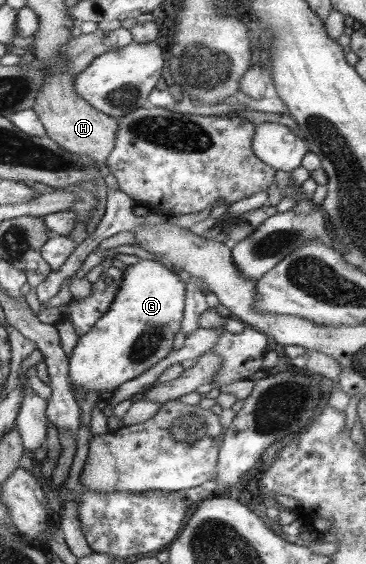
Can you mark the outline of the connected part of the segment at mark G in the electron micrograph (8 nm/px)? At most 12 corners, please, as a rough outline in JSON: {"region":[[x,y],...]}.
{"region":[[170,265],[123,270],[79,336],[70,383],[114,391],[173,350],[187,286]]}

